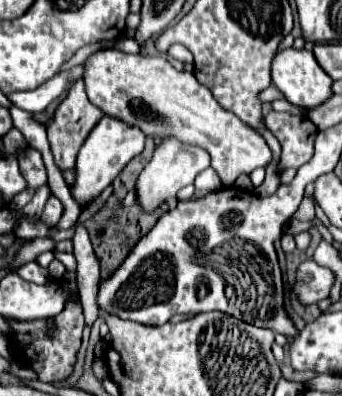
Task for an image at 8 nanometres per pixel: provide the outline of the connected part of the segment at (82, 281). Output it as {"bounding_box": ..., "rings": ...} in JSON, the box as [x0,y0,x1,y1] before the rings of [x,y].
{"bounding_box":[72,224,100,328],"rings":[[[76,224],[72,242],[74,242],[74,256],[78,260],[78,270],[76,270],[78,294],[80,294],[80,300],[82,300],[86,326],[92,328],[94,320],[98,318],[96,290],[98,290],[98,280],[100,280],[100,262],[98,262],[94,250],[92,250],[88,232],[84,230],[82,224]]]}

